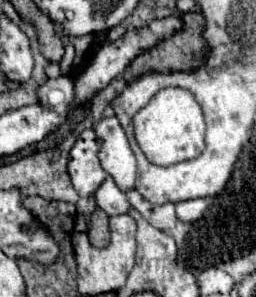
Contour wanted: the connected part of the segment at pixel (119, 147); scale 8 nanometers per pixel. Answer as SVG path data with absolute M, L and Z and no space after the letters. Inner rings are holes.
M116 116L102 118L96 126L96 134L104 140L100 150L102 168L114 178L120 190L134 188L136 158L128 146L126 134Z

